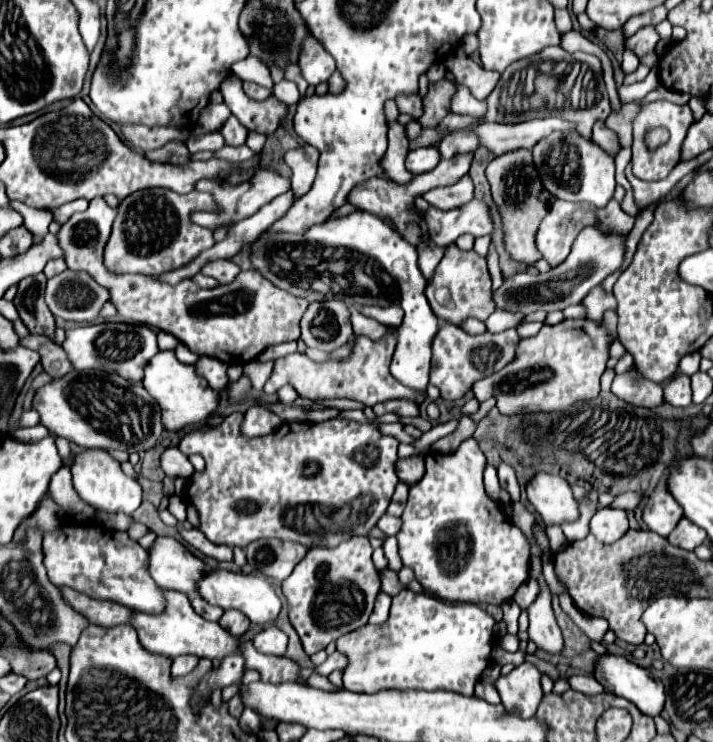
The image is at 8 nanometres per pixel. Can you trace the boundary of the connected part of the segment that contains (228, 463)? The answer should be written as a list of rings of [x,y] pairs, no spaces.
[[[242,413],[224,417],[218,427],[194,431],[180,441],[186,455],[200,453],[206,469],[190,477],[188,497],[198,511],[198,529],[212,541],[230,547],[246,547],[256,539],[276,537],[282,541],[296,541],[306,547],[336,547],[354,535],[368,535],[376,521],[386,513],[398,477],[394,463],[398,459],[398,439],[382,435],[370,423],[356,423],[348,419],[328,419],[322,423],[294,423],[282,425],[272,435],[244,439],[240,435]]]

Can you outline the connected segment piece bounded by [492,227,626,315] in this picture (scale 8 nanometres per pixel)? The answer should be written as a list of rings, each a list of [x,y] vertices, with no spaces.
[[[586,227],[576,237],[564,263],[550,269],[548,273],[516,273],[512,277],[504,277],[504,283],[498,289],[492,289],[492,301],[496,303],[496,309],[522,311],[524,315],[534,311],[564,311],[568,305],[580,303],[594,285],[602,283],[620,267],[624,257],[624,243],[624,235],[606,235],[596,227]]]

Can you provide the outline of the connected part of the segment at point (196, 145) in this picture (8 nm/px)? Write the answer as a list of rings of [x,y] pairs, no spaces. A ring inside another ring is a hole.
[[[220,131],[206,133],[206,135],[200,135],[200,137],[190,135],[188,141],[186,141],[186,147],[190,149],[190,153],[198,153],[198,151],[218,151],[224,145],[226,145],[226,141],[220,135]]]

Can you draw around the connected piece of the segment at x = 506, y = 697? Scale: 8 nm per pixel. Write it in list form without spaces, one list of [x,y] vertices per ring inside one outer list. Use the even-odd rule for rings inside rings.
[[[522,663],[508,675],[500,675],[494,681],[494,687],[502,697],[502,705],[508,709],[520,707],[520,715],[524,719],[536,713],[544,697],[540,687],[540,671],[530,663]]]

